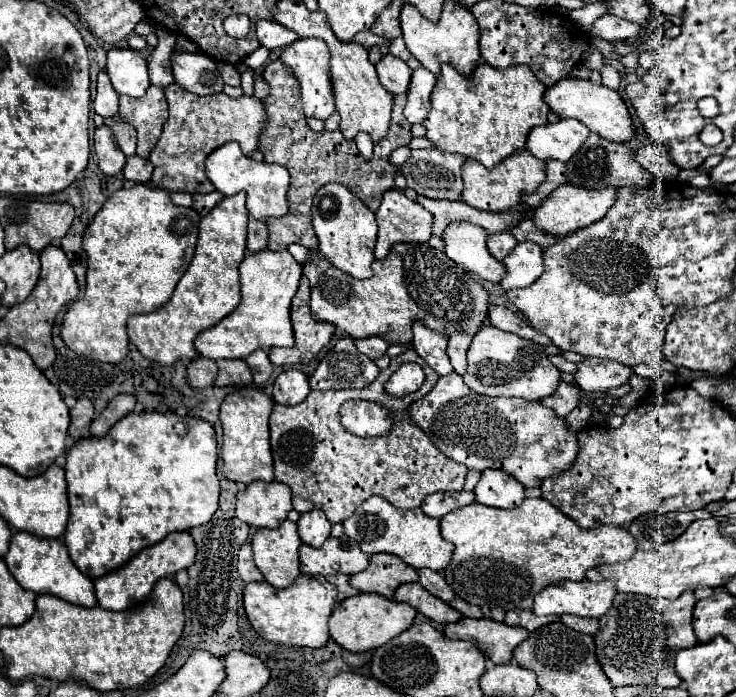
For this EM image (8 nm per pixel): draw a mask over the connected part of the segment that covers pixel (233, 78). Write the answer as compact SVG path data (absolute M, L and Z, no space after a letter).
M217 63L217 66L225 84L231 86L240 86L241 77L234 65Z

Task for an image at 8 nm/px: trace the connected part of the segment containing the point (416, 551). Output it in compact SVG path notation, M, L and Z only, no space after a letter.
M372 496L362 506L356 508L356 512L344 522L346 536L356 540L366 554L394 554L402 558L412 568L432 568L432 570L444 570L454 554L454 544L442 538L440 534L440 520L426 516L420 508L414 510L402 510L382 496Z

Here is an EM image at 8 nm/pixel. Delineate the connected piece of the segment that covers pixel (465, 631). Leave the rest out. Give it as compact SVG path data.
M460 618L454 624L446 624L444 634L448 638L474 640L482 648L484 656L494 664L510 662L514 648L528 638L526 628L514 628L490 618Z

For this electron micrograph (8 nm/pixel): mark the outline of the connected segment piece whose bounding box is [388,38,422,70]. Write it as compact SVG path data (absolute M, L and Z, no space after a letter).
M402 38L392 40L388 48L390 48L390 54L392 54L392 56L396 56L396 58L404 60L412 70L416 70L416 68L420 68L420 66L422 66L422 64L420 64L420 62L418 62L418 60L416 60L408 50L406 50L406 46L404 46L404 40L402 40Z

